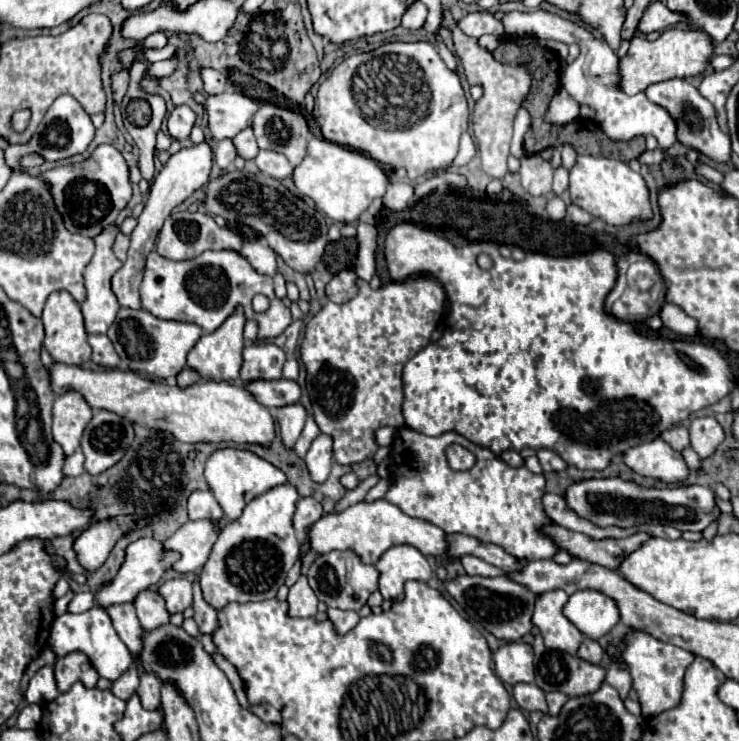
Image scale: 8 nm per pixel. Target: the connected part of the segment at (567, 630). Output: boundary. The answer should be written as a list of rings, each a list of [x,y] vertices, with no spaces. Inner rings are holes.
[[[552,590],[548,594],[538,594],[534,602],[532,624],[540,630],[544,644],[552,650],[564,650],[568,654],[576,654],[582,632],[562,614],[562,606],[566,604],[568,594],[564,590]]]

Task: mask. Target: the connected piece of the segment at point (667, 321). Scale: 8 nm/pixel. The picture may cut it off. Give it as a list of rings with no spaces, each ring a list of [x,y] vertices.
[[[664,304],[662,310],[660,310],[660,318],[664,322],[666,328],[674,330],[676,334],[682,334],[682,336],[696,336],[698,332],[698,326],[696,326],[696,320],[686,316],[682,312],[682,308],[674,306],[674,304]]]

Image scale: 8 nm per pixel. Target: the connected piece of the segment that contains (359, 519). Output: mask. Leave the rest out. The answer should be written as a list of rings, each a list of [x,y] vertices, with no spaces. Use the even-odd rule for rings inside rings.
[[[376,500],[376,502],[358,502],[354,506],[348,506],[342,512],[330,512],[322,516],[318,522],[314,522],[308,528],[308,550],[302,554],[302,574],[308,574],[312,562],[320,554],[328,554],[332,550],[352,550],[362,562],[374,564],[382,552],[386,552],[390,546],[396,544],[410,544],[416,546],[422,554],[432,556],[446,556],[446,542],[444,532],[426,522],[406,516],[398,506],[390,504],[388,500]]]

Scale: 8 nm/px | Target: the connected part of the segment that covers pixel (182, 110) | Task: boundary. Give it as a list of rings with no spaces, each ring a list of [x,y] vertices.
[[[176,106],[168,118],[168,132],[176,140],[186,140],[196,122],[196,112],[190,106]]]

